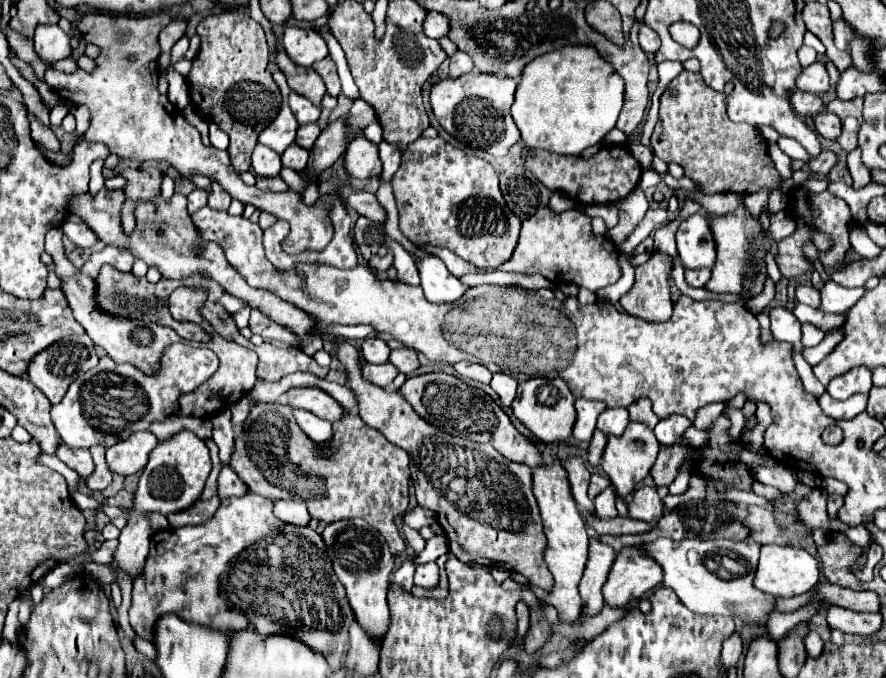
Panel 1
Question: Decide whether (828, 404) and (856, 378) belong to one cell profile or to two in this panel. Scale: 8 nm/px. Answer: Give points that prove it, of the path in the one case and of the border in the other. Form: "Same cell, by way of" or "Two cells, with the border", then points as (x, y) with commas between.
Two cells, with the border (826, 392), (829, 393), (829, 395), (831, 395), (833, 399), (839, 401), (847, 400), (849, 397), (855, 396), (856, 394), (868, 394)

